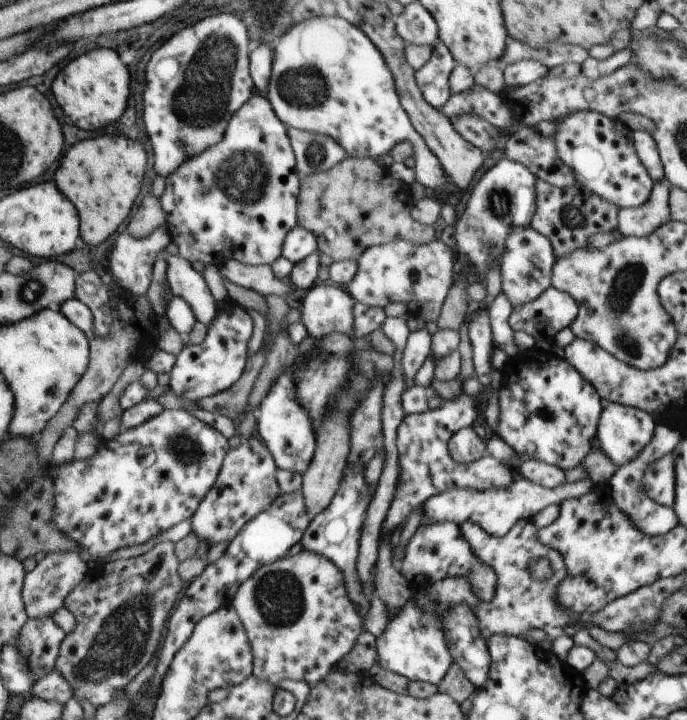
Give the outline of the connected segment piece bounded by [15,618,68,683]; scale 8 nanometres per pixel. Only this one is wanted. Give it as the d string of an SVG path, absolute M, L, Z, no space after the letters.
M30 618L15 644L33 668L37 683L57 668L61 645L68 634L52 618Z

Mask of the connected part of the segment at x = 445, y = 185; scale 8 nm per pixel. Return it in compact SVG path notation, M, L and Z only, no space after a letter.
M316 15L304 20L299 20L295 26L289 28L285 38L281 38L281 42L273 44L273 56L271 59L271 70L268 78L267 94L265 97L272 104L273 110L276 112L277 118L284 124L285 127L293 127L303 132L325 134L329 138L333 138L341 148L343 152L347 154L347 157L351 158L371 158L374 161L381 156L385 156L389 150L392 150L392 146L395 146L397 142L405 140L411 144L413 149L412 156L415 158L415 172L416 181L425 187L428 193L434 193L435 190L439 192L449 192L454 194L457 190L454 184L448 179L448 176L444 173L443 167L440 165L439 159L429 150L428 145L421 138L420 133L415 129L411 128L412 124L409 124L410 119L408 113L405 110L401 110L403 104L400 102L399 96L396 94L396 90L393 90L393 79L395 77L388 69L387 61L384 55L377 50L376 45L372 42L372 39L368 37L360 28L356 27L352 23L347 22L344 18L331 16L331 15Z

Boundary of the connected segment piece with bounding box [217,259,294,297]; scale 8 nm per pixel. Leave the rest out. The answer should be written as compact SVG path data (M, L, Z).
M229 259L217 265L217 272L225 280L254 290L263 297L266 295L285 297L294 289L293 286L277 280L270 265L248 265L235 259Z

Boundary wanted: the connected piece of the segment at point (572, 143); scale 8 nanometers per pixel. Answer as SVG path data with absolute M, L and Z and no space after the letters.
M575 110L555 121L553 144L559 160L571 170L576 183L619 208L641 206L649 196L653 181L637 158L632 130L618 118L607 118L591 110Z

